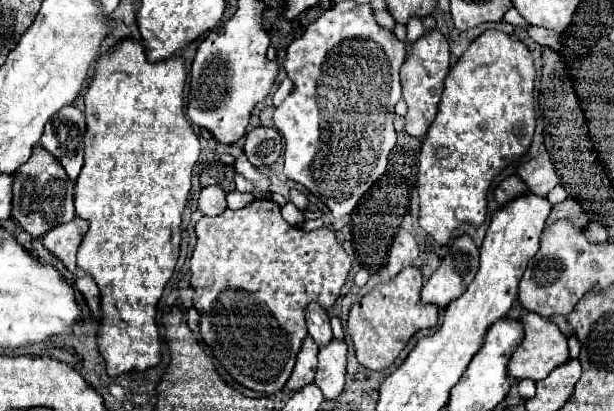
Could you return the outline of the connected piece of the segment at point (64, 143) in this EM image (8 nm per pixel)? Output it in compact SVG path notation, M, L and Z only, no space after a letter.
M76 106L62 108L48 120L40 146L44 146L66 170L68 178L76 182L82 168L82 148L84 148L84 114Z

